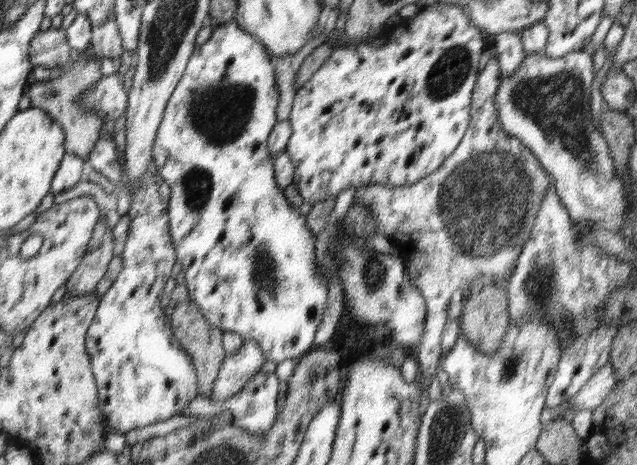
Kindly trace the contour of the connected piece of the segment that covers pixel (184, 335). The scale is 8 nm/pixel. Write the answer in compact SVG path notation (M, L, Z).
M190 300L178 303L169 318L176 340L178 340L183 350L188 354L188 357L192 359L197 374L198 396L211 396L216 377L224 358L227 356L223 347L223 330L211 325L203 317L199 306Z

